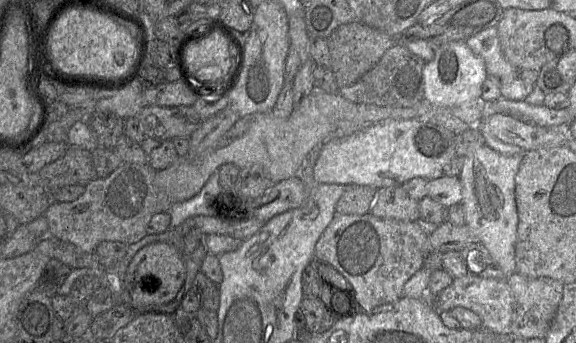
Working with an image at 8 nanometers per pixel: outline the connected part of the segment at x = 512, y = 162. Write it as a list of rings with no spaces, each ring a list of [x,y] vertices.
[[[479,145],[468,150],[462,159],[463,166],[459,178],[462,185],[461,204],[464,209],[465,226],[489,252],[506,279],[516,272],[515,243],[518,214],[515,201],[515,176],[522,161],[522,153],[506,156],[487,145]]]

